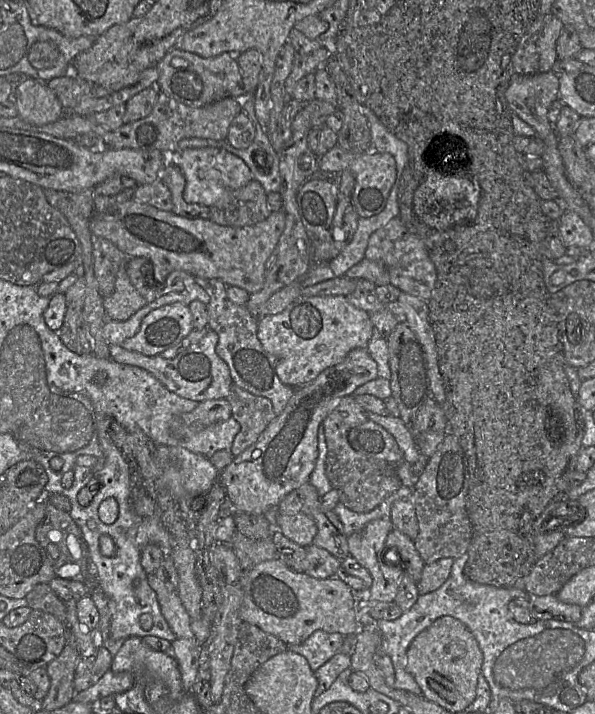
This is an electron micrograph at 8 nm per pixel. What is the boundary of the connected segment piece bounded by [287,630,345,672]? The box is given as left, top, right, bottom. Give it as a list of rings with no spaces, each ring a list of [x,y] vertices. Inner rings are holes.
[[[317,630],[300,644],[287,645],[287,650],[305,657],[313,672],[344,649],[345,637],[340,633]]]

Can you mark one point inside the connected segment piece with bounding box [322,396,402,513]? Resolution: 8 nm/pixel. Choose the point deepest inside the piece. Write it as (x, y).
(363, 482)

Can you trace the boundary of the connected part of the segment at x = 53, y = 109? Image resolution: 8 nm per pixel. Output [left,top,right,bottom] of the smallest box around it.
[14,78,66,126]

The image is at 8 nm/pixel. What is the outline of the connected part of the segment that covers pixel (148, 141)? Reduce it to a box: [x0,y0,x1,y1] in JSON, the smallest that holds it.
[106,91,242,161]

